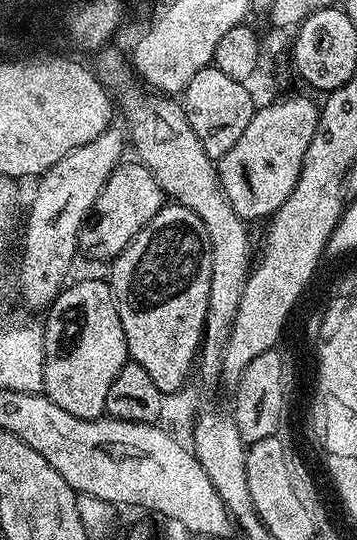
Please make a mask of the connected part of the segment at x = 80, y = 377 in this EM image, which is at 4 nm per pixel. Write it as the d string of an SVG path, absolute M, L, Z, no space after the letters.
M85 278L82 282L66 285L53 299L43 320L45 336L45 363L43 364L43 393L59 408L79 416L83 420L99 418L105 414L107 388L115 384L115 376L130 361L127 336L123 336L123 324L119 324L119 308L115 308L115 296L108 281Z

